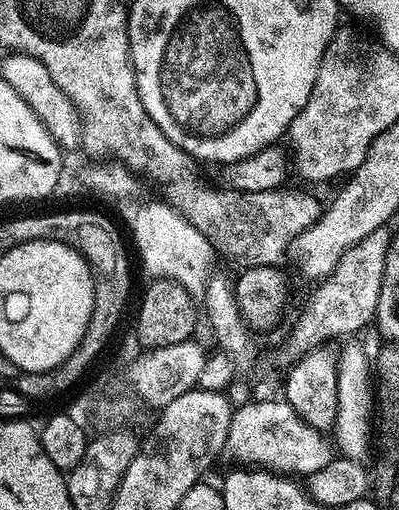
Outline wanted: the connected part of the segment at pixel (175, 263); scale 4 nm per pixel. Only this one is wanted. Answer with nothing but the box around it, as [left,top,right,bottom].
[132,201,214,295]

